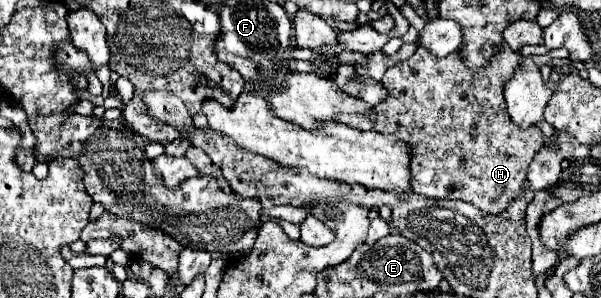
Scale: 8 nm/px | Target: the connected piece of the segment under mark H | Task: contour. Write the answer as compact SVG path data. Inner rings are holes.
M506 42L502 44L500 56L496 56L496 60L484 68L464 68L464 64L460 64L460 50L436 60L432 52L418 46L418 50L406 62L388 68L384 74L382 84L388 88L390 96L376 106L376 122L370 122L364 116L336 116L336 120L358 130L384 132L410 144L414 150L410 164L414 192L438 200L464 200L488 214L500 214L512 202L512 198L516 200L516 196L520 196L520 192L528 186L526 176L530 162L544 146L544 134L540 128L516 128L512 120L508 120L502 90L504 82L516 70L518 60L520 54L514 52Z

